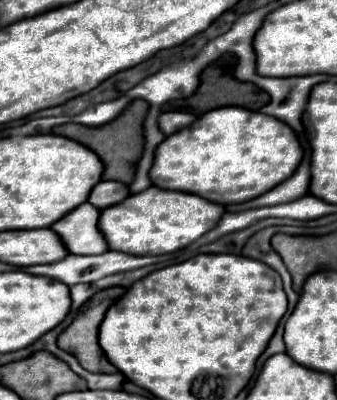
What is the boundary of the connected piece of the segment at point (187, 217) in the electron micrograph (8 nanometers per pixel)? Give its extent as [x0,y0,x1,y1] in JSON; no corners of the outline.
[99,185,223,255]

